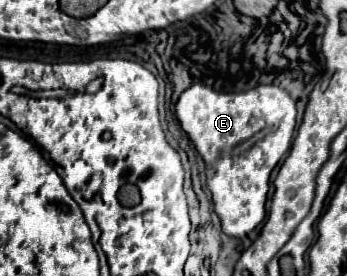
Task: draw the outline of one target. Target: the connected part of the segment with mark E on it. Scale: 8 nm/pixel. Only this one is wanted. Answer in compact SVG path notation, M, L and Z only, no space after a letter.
M196 83L180 95L180 99L176 103L176 117L180 121L180 127L186 131L186 135L190 137L196 151L202 155L202 159L206 163L206 185L212 193L214 211L220 217L222 231L226 231L232 237L246 237L256 225L260 225L264 221L266 195L270 189L270 173L278 165L278 161L288 153L288 149L292 145L297 125L297 108L294 99L278 85L258 85L250 91L229 91L228 93L227 91L214 91L212 87Z

